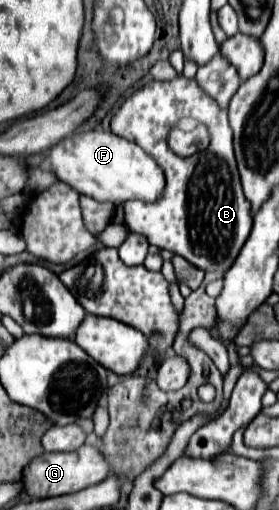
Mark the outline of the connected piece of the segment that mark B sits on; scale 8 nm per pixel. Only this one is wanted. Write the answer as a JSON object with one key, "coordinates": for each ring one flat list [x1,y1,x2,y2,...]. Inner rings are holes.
{"coordinates":[[177,75,171,81,149,81,147,85,137,89,133,95,129,95,123,101,123,105,115,111,115,115,111,119,111,131,119,137,135,141,141,149,145,149,157,161,157,165,165,173,165,189,163,189,161,197,157,197,153,203,139,201,139,199,131,199,131,201,123,203,125,225,133,233,147,237,147,241,151,245,173,251,203,271,227,271,233,265,235,257,239,255,243,243,247,241,251,225,253,225,251,203,247,201,247,197,243,193,241,177,237,171,235,155,233,155,233,135,231,135,231,127,229,127,229,119,227,119,227,109,223,109,215,101,211,101,211,97,207,93,203,93,203,89,199,87,199,83,195,79],[181,117,193,117,195,121,207,125,211,131,211,145,205,151,195,153,187,159,177,157,167,147,167,135,169,135,171,127,177,125,177,121]]}

